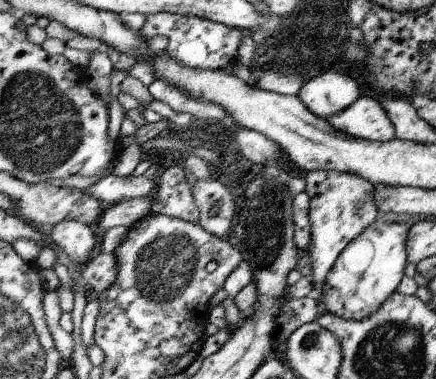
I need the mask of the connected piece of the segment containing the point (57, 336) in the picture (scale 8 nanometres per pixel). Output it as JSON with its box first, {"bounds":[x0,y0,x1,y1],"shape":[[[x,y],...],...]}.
{"bounds":[42,291,74,361],"shape":[[[46,291],[44,295],[44,301],[42,301],[42,307],[44,307],[44,315],[46,315],[46,325],[48,325],[48,331],[50,331],[50,337],[54,341],[54,347],[56,351],[60,353],[60,359],[66,361],[66,359],[72,359],[72,349],[74,349],[74,339],[70,333],[66,333],[58,321],[60,321],[60,303],[58,303],[58,293],[56,291]]]}

